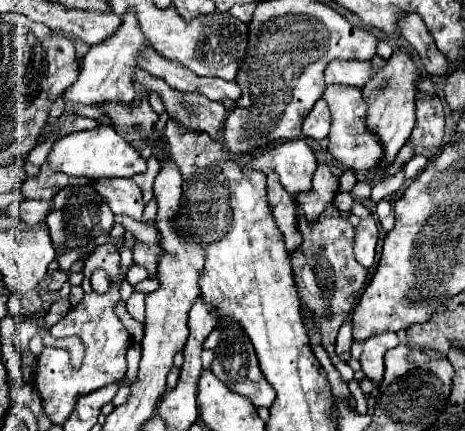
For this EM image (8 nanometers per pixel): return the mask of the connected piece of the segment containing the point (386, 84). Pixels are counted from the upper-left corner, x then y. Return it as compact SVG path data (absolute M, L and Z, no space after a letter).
M396 52L392 54L386 64L378 70L378 74L362 88L364 100L368 104L366 112L366 124L368 130L380 140L384 148L384 156L378 164L378 168L386 168L394 162L398 150L406 144L412 128L414 128L414 98L416 98L416 84L414 78L418 76L418 70L410 58L408 52Z

